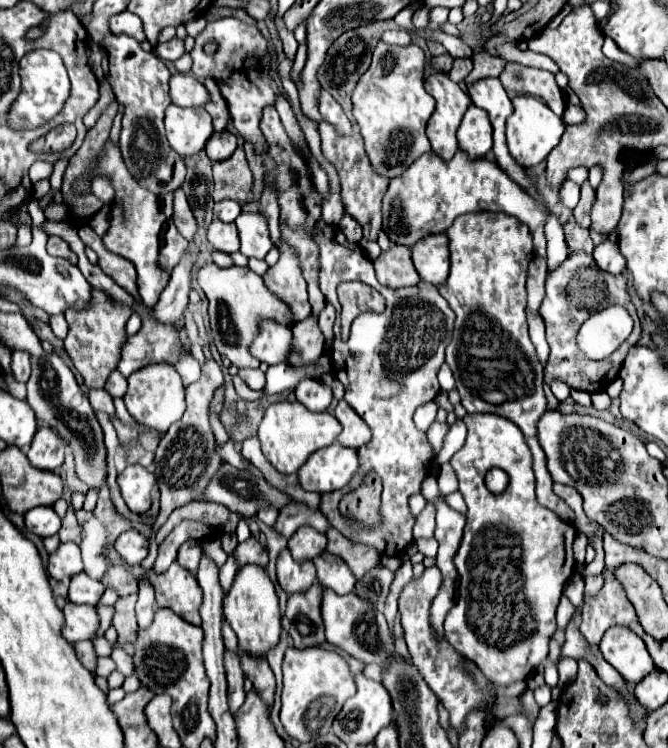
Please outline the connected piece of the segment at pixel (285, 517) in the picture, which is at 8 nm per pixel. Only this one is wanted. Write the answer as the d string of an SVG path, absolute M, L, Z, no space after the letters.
M289 504L285 506L281 512L279 512L279 518L277 518L277 524L275 524L275 530L279 534L283 534L285 538L289 538L297 528L301 526L311 526L315 528L317 532L327 532L327 528L331 526L329 520L325 518L323 512L319 510L309 510L307 506L303 504Z

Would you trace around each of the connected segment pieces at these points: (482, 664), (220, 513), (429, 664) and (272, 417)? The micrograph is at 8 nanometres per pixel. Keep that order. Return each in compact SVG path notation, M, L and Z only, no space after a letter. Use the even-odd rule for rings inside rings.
M467 414L463 422L467 424L467 442L451 458L451 466L459 478L459 492L467 502L467 524L459 550L453 556L459 572L459 590L457 602L445 618L445 638L463 658L475 662L489 682L511 686L525 680L547 658L549 638L557 628L555 608L567 580L575 572L571 550L575 528L537 502L535 474L531 468L533 456L517 424L497 414ZM493 466L509 474L509 486L499 496L491 494L483 484L487 470Z
M191 502L187 506L179 506L171 512L169 520L163 524L156 535L158 545L167 537L169 530L173 530L183 520L197 520L201 524L221 526L221 528L225 528L225 532L233 532L237 528L237 524L247 518L217 502Z
M437 566L425 568L423 576L413 578L401 590L401 596L399 596L399 614L401 614L401 626L403 626L405 642L407 642L407 648L411 652L413 664L417 666L417 670L421 672L421 676L425 678L429 688L437 694L437 698L449 710L449 720L451 720L453 728L457 732L461 732L465 716L469 712L481 708L485 690L481 690L473 682L473 678L463 670L463 658L445 640L433 642L433 630L429 630L429 602L435 598L437 590L439 590L439 584L441 584L441 572L437 570Z
M287 400L271 404L265 410L265 416L259 424L259 440L263 456L281 474L295 474L313 452L333 444L339 434L341 434L341 424L329 412L311 412L299 402L287 402Z

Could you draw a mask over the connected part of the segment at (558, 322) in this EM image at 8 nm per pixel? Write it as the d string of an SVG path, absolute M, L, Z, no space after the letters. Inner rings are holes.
M575 250L567 256L567 260L563 264L559 264L553 272L547 274L545 290L547 290L547 294L539 306L539 314L543 316L545 328L547 328L547 344L551 348L549 360L545 364L545 382L551 384L553 380L561 380L569 388L583 390L583 392L605 390L617 378L617 374L621 370L621 362L625 360L625 352L629 352L629 348L635 346L641 338L639 318L635 314L631 296L627 292L627 276L605 274L597 268L591 254L587 254L583 250ZM609 304L625 306L635 320L635 328L633 328L631 336L621 344L621 348L617 348L617 352L613 352L609 358L589 360L585 354L579 354L579 346L575 342L575 332L593 312L601 310Z

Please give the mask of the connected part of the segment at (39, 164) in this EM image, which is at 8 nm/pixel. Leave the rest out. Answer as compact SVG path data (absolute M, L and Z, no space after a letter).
M36 161L29 169L29 177L34 184L40 180L47 180L53 172L53 166L47 161Z

